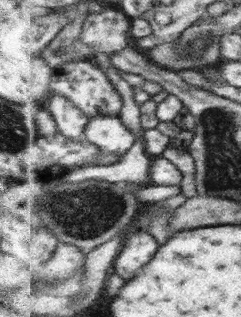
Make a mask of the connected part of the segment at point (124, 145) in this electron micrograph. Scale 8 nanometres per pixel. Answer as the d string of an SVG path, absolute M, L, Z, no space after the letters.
M103 114L90 118L85 136L101 150L120 157L127 154L136 141L135 133L120 116L103 116Z

